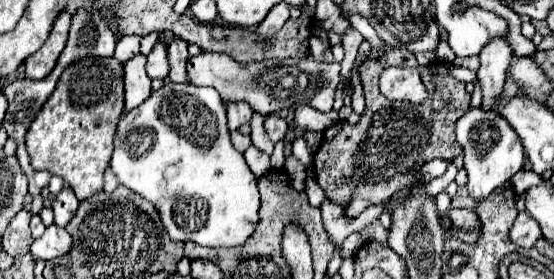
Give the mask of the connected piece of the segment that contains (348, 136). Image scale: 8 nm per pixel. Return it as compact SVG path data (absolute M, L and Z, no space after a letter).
M385 46L383 50L371 50L369 58L359 66L365 92L365 112L361 120L357 124L335 122L331 128L327 128L323 142L313 158L319 186L325 190L331 202L343 208L349 204L359 178L379 182L395 176L397 172L403 172L403 168L411 168L413 162L417 164L427 158L453 160L463 152L455 140L455 122L469 108L471 96L467 94L465 84L451 76L449 66L435 62L433 68L419 68L423 84L429 92L429 98L421 106L409 102L391 102L381 96L377 88L379 74L387 66L417 66L417 60L409 50L403 48L395 50Z

